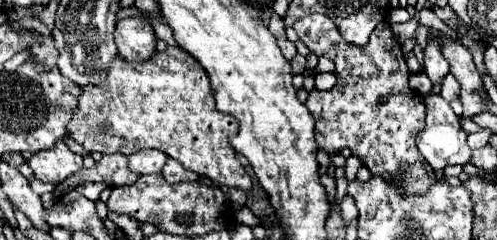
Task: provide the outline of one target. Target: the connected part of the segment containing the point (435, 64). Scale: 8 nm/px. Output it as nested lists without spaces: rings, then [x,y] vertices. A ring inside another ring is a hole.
[[[429,39],[429,47],[427,47],[427,51],[425,51],[423,69],[425,69],[427,77],[431,79],[431,83],[441,83],[443,77],[449,73],[449,69],[447,69],[447,59],[441,57],[439,45],[431,45],[431,39]]]

